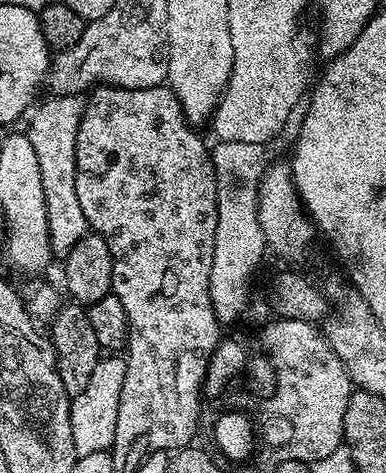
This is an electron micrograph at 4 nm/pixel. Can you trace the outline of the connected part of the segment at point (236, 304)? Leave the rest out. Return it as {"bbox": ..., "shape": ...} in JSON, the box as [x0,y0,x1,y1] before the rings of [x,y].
{"bbox":[210,141,270,324],"shape":[[[247,141],[217,142],[211,148],[212,168],[216,178],[216,204],[218,205],[218,225],[214,229],[214,257],[210,265],[210,301],[221,324],[232,323],[248,307],[248,281],[256,271],[260,258],[266,255],[266,244],[262,227],[258,221],[258,201],[260,182],[270,159],[264,156],[265,144],[253,145]]]}

